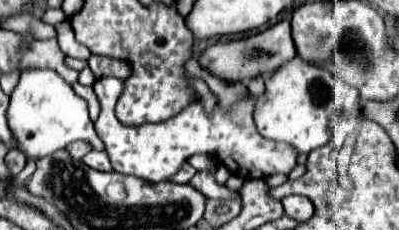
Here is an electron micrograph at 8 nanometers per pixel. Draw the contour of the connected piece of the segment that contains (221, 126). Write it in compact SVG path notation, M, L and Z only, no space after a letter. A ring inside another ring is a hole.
M103 77L93 83L93 91L101 101L101 115L95 123L95 131L103 139L113 171L117 173L135 175L153 183L167 181L167 177L177 173L179 167L195 153L215 153L233 175L239 175L243 179L265 179L275 173L287 175L297 163L295 147L283 141L269 141L261 137L253 121L253 107L247 107L247 103L237 103L229 113L223 113L215 107L213 117L207 117L203 103L197 101L169 121L157 125L145 123L141 127L125 127L115 117L115 103L121 95L121 85L123 81L115 77Z

